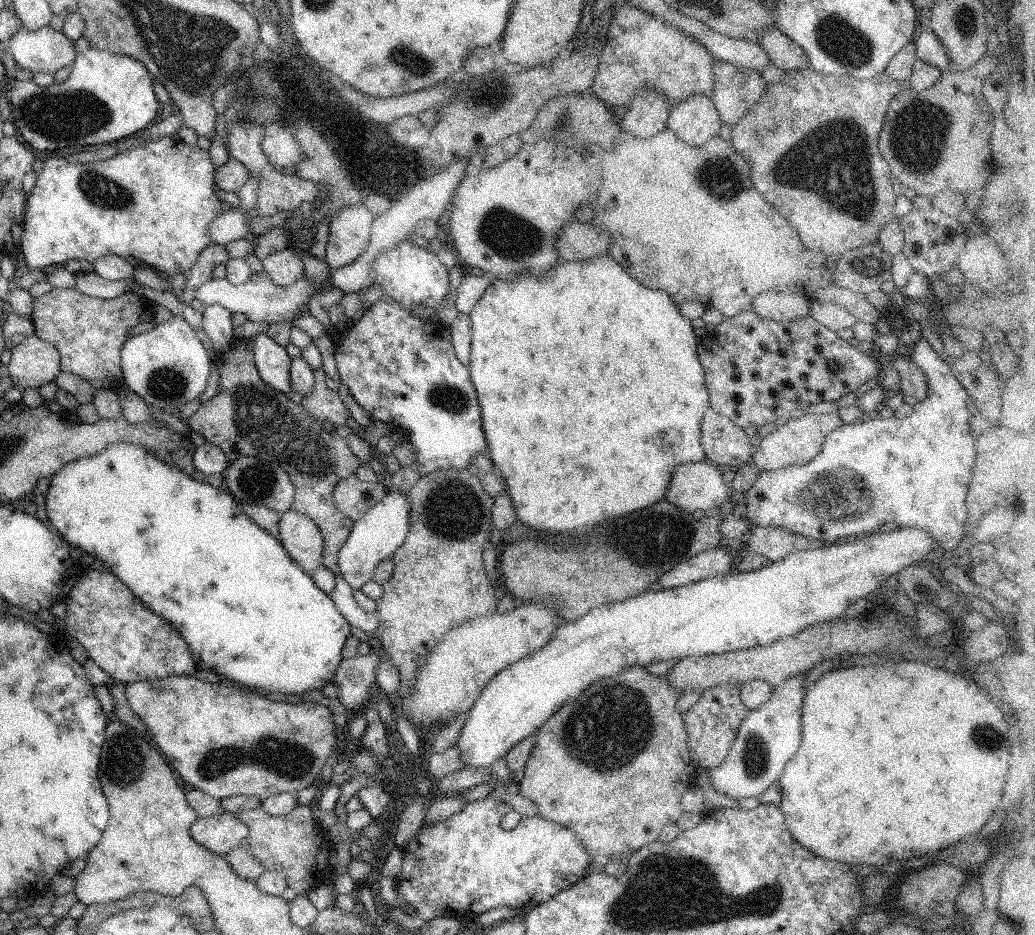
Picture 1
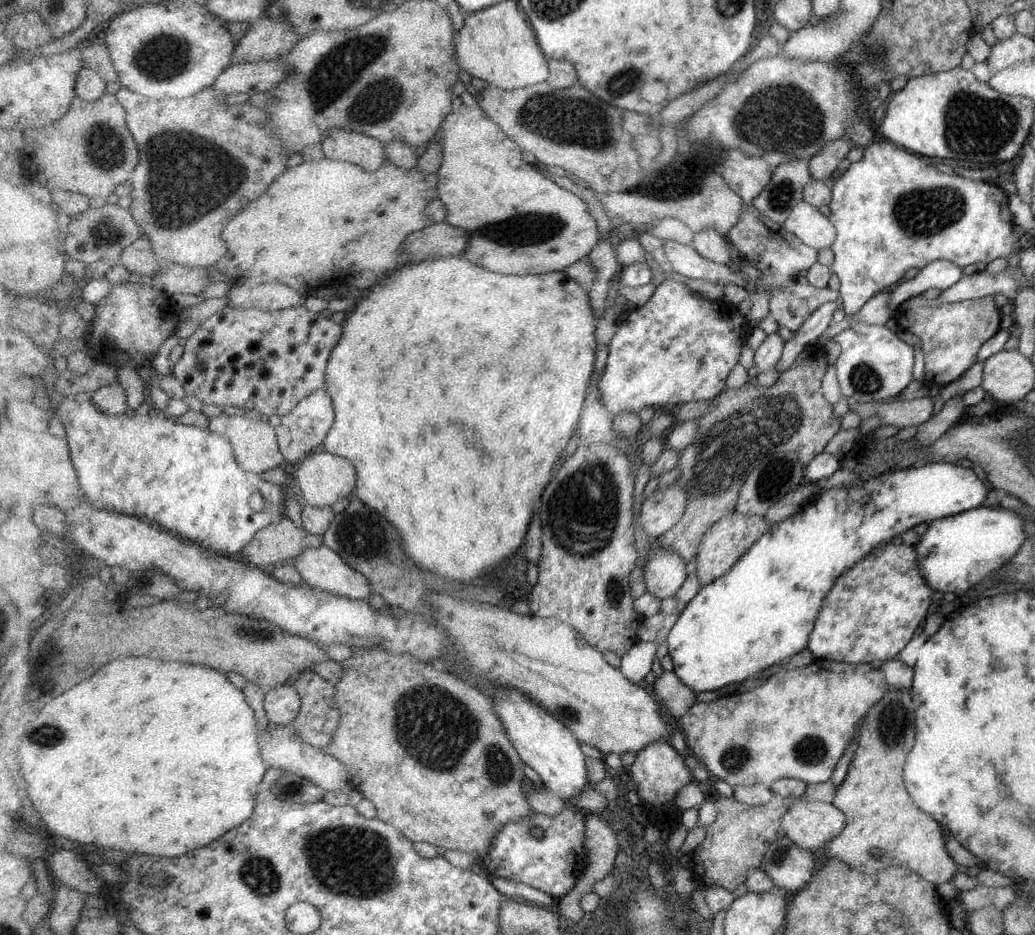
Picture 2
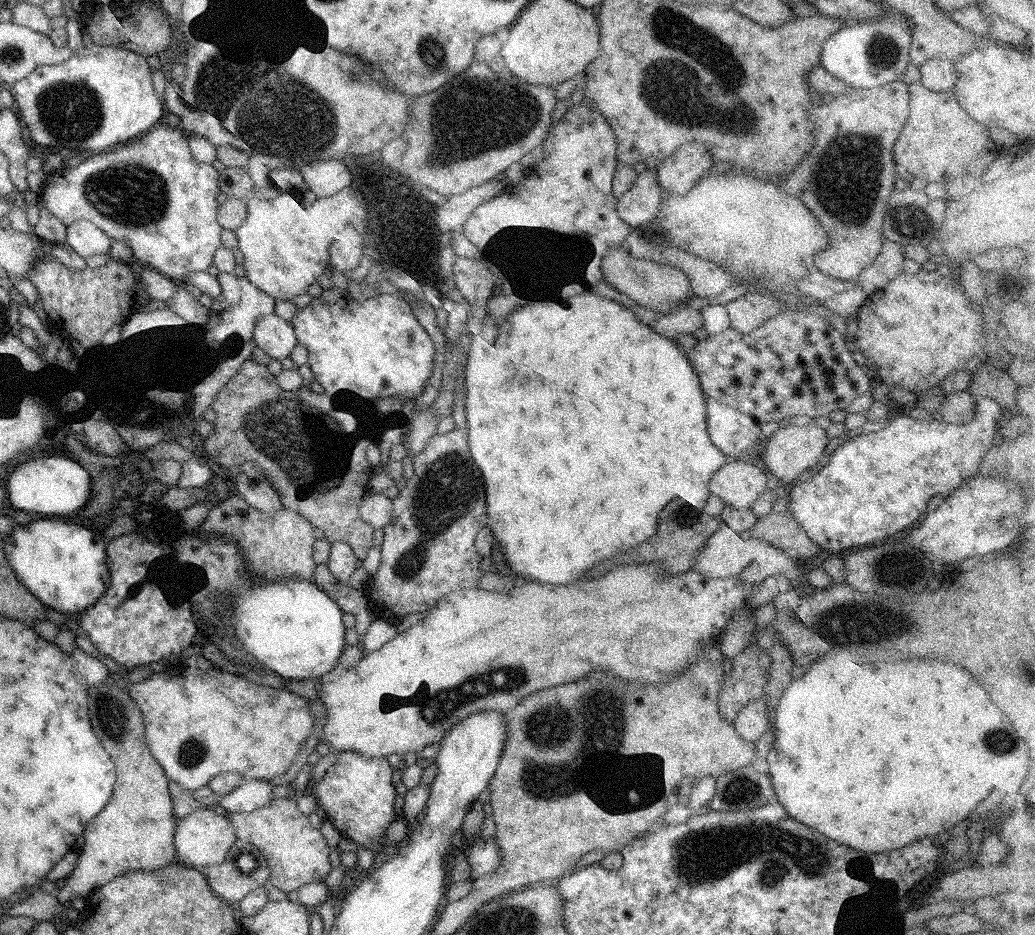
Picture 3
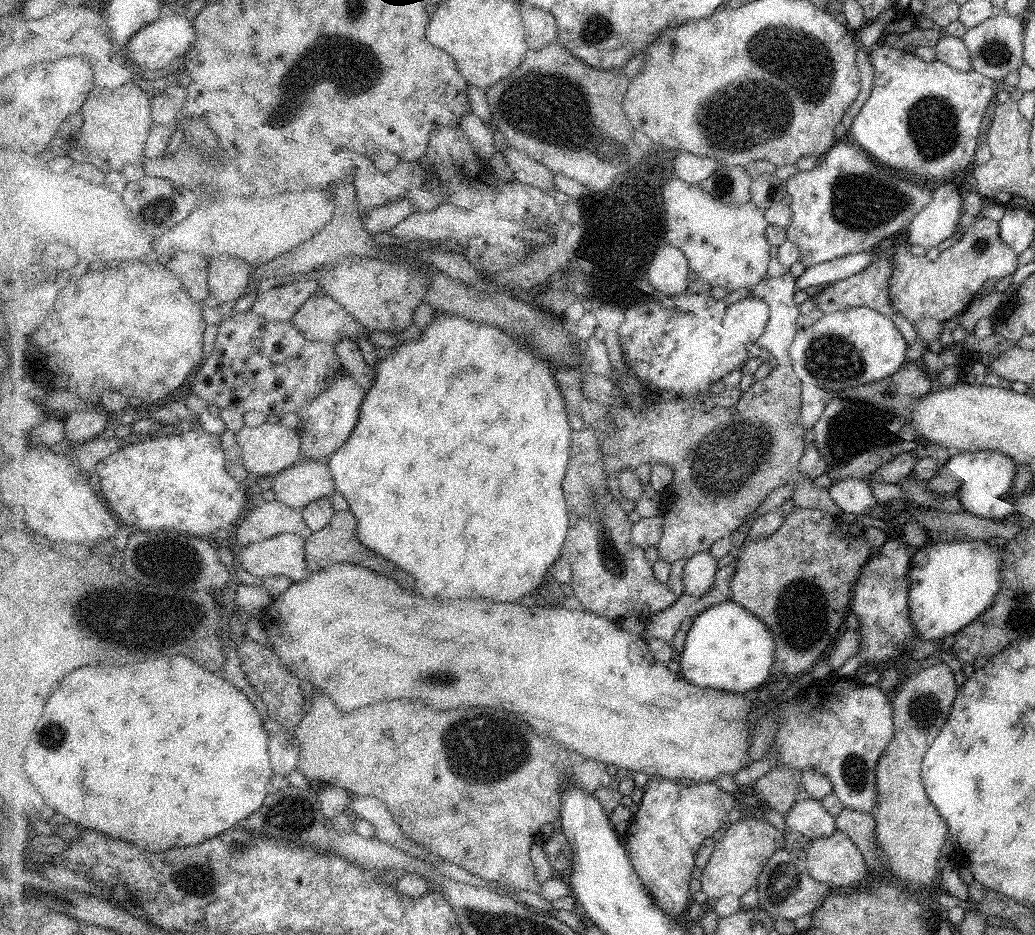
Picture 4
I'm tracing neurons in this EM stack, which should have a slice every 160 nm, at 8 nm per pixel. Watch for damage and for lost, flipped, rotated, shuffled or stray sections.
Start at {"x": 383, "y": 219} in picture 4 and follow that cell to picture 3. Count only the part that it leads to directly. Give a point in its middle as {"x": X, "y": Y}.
{"x": 637, "y": 206}

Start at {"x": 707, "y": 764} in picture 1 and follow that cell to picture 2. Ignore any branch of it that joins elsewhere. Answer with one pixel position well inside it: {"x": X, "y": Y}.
{"x": 319, "y": 720}

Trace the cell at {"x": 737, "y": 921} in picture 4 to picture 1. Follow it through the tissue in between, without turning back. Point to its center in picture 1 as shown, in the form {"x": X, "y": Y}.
{"x": 148, "y": 847}

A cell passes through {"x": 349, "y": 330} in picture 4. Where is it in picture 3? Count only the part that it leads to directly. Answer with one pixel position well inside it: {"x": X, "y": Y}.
{"x": 747, "y": 312}

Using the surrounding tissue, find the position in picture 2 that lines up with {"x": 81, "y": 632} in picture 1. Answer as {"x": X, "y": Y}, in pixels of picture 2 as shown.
{"x": 928, "y": 609}

